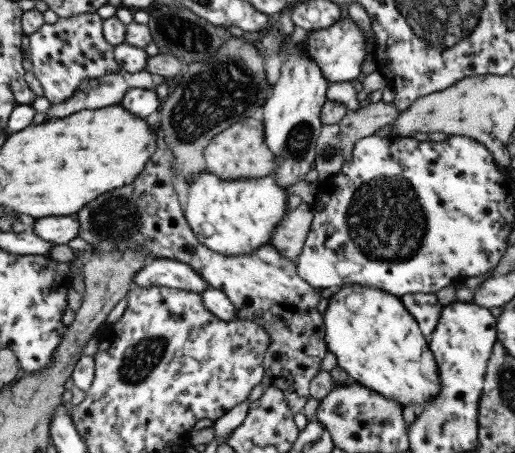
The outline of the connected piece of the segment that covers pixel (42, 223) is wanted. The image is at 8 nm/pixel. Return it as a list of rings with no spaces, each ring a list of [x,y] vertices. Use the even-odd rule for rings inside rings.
[[[75,215],[68,217],[39,217],[34,221],[34,226],[30,229],[36,233],[42,241],[48,241],[52,245],[62,245],[68,243],[74,237],[78,237],[80,223]]]

